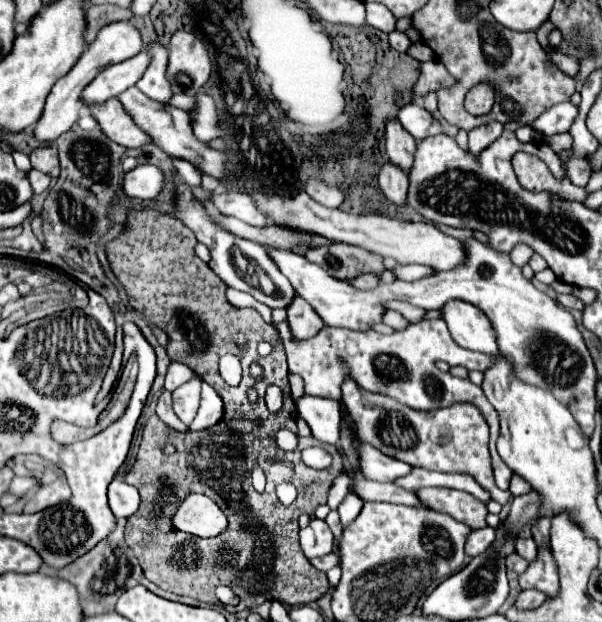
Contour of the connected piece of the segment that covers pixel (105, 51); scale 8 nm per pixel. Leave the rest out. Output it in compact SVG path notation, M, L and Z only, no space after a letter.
M112 22L108 26L104 26L96 40L84 50L84 54L80 56L80 60L76 62L76 66L64 76L60 78L52 92L48 94L46 98L46 106L44 106L44 112L42 112L42 118L38 120L36 128L34 128L34 134L38 140L56 140L62 132L66 132L76 120L78 120L78 114L80 114L80 108L82 108L82 102L80 102L80 94L84 90L86 84L90 84L96 74L100 70L104 70L106 66L110 64L118 64L118 62L124 62L132 56L136 56L138 52L142 50L142 38L140 38L140 32L130 24L130 22Z

